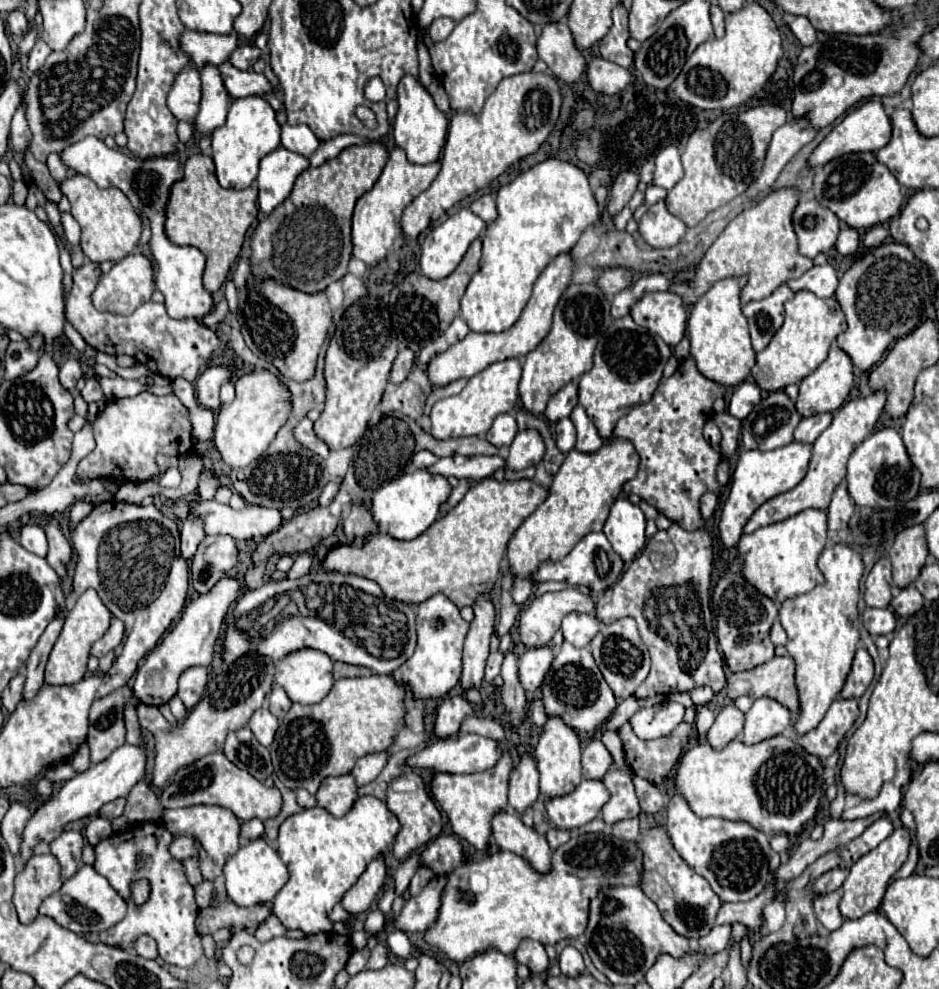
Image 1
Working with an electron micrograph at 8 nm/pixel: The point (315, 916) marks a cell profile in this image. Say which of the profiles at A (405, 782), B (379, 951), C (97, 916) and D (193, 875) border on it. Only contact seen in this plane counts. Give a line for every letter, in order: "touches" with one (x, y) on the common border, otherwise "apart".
A: touches (397, 820)
B: apart
C: apart
D: apart

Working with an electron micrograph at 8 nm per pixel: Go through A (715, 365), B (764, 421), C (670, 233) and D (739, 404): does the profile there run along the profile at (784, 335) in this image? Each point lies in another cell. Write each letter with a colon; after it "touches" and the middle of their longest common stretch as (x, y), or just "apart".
A: touches (753, 365)
B: touches (776, 390)
C: apart
D: touches (757, 383)

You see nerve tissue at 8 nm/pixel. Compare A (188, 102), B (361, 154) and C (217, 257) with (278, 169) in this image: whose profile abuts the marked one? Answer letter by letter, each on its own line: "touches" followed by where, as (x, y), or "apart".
A: apart
B: touches (289, 193)
C: touches (256, 199)

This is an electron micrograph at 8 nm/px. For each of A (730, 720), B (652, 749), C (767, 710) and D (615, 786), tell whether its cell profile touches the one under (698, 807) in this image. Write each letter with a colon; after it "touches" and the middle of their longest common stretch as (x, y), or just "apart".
A: touches (722, 748)
B: touches (683, 753)
C: touches (759, 741)
D: apart

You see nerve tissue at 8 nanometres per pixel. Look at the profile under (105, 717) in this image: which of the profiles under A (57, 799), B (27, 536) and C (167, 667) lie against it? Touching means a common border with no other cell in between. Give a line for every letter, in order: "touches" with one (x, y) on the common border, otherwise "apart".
A: touches (110, 754)
B: apart
C: touches (132, 692)

